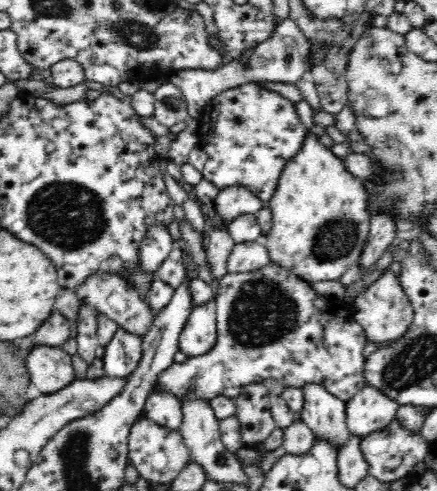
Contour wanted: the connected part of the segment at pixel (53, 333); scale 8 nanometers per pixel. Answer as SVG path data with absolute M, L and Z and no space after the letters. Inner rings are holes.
M54 310L36 332L18 339L16 344L27 353L38 346L61 347L72 336L72 332L73 321L66 319L57 310Z

